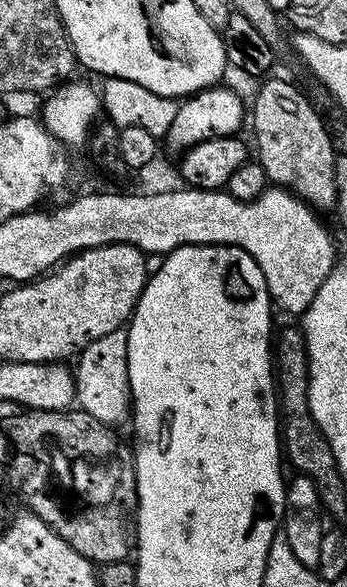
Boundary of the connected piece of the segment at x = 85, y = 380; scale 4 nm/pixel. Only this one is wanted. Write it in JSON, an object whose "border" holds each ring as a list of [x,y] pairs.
{"border":[[[125,327],[111,331],[78,354],[77,371],[74,370],[75,403],[92,421],[114,427],[130,420],[133,409],[128,367],[128,331]]]}

